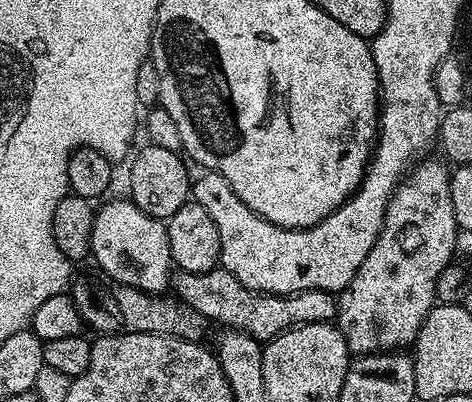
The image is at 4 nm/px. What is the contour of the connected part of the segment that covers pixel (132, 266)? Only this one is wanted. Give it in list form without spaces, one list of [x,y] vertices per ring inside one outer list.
[[[130,199],[112,201],[96,209],[92,228],[91,256],[100,264],[99,272],[123,285],[133,285],[144,293],[163,294],[174,272],[167,224],[159,217],[146,215]]]

